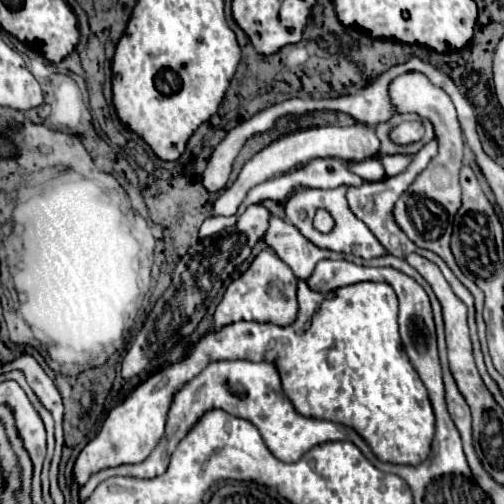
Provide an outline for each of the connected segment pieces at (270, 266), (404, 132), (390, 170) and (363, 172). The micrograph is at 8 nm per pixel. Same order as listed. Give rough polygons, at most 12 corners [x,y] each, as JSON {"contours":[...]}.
{"contours":[[[263,249],[231,281],[215,329],[291,325],[297,279]],[[407,121],[391,129],[391,141],[409,145],[423,137],[419,121]],[[411,155],[381,157],[385,177],[399,175]],[[377,159],[351,161],[349,169],[365,181],[379,181]]]}

